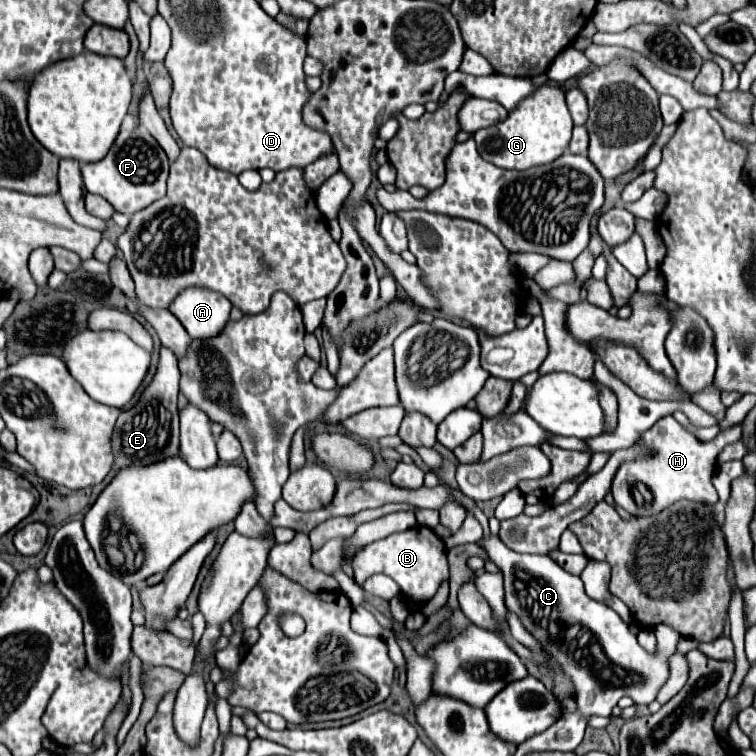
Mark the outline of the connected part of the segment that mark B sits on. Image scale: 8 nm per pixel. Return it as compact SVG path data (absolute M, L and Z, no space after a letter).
M421 525L379 539L367 545L353 559L355 581L365 581L369 575L375 573L389 575L401 587L401 595L409 611L417 611L419 603L427 603L437 593L441 581L445 579L445 569L447 569L447 555L443 541L429 527Z

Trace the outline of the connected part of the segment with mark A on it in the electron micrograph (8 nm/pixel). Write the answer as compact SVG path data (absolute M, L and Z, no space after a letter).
M189 287L181 291L181 295L177 295L169 311L181 321L191 339L207 341L217 337L225 329L225 325L229 323L231 307L231 301L227 297L221 297L221 293Z

